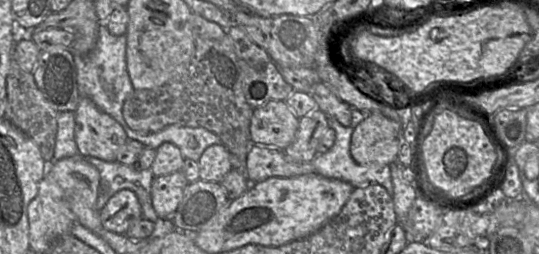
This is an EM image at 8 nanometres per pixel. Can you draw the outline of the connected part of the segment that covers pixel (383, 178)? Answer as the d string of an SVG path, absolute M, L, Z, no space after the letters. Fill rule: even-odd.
M351 108L351 124L343 126L334 117L328 117L329 128L335 131L335 141L333 146L324 154L317 154L311 161L315 174L325 178L337 179L351 184L354 188L366 187L371 184L378 184L384 187L392 196L393 184L390 165L384 166L362 166L357 164L350 154L350 141L354 128L363 121L369 114L356 108Z

